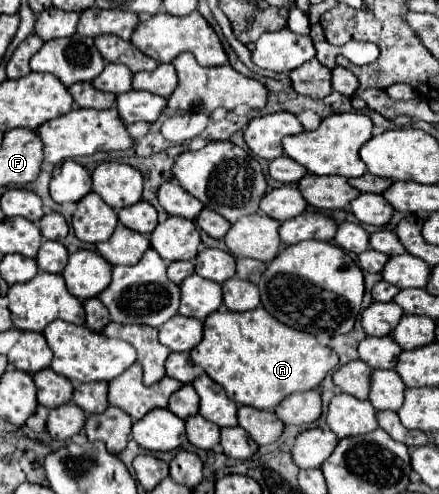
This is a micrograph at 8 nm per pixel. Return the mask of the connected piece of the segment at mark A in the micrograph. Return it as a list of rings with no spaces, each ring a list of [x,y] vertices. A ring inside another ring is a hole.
[[[261,306],[251,312],[225,310],[209,314],[203,340],[191,350],[191,360],[223,386],[233,402],[257,410],[273,410],[289,394],[317,388],[339,364],[335,352],[321,346],[315,336],[279,324]]]

